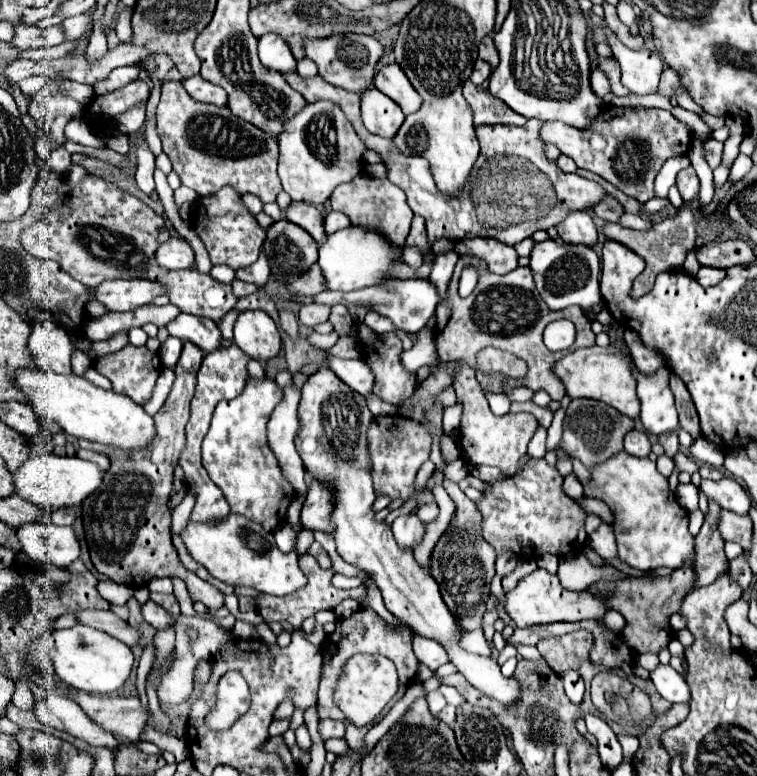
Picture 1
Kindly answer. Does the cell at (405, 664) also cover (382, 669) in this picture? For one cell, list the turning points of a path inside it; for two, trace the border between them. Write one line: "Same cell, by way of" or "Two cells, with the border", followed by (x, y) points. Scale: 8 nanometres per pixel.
Two cells, with the border (383, 709), (396, 695), (399, 688), (398, 673), (395, 664), (389, 658), (369, 653), (356, 654), (346, 662), (343, 670)

